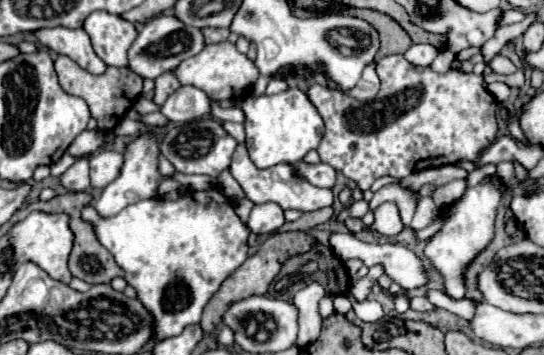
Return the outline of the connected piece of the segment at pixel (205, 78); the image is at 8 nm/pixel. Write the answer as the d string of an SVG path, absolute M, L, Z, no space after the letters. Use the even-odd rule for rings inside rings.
M220 42L220 44L208 44L202 48L198 56L192 56L190 60L184 60L176 70L176 78L182 86L196 86L202 88L208 96L242 96L248 94L258 78L258 70L252 60L246 58L246 54L240 54L234 44Z

